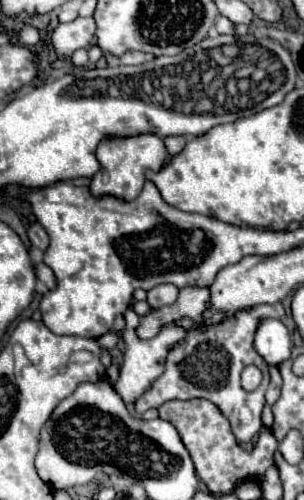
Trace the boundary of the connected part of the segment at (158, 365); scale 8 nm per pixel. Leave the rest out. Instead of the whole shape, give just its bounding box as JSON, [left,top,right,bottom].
[114,308,188,404]

